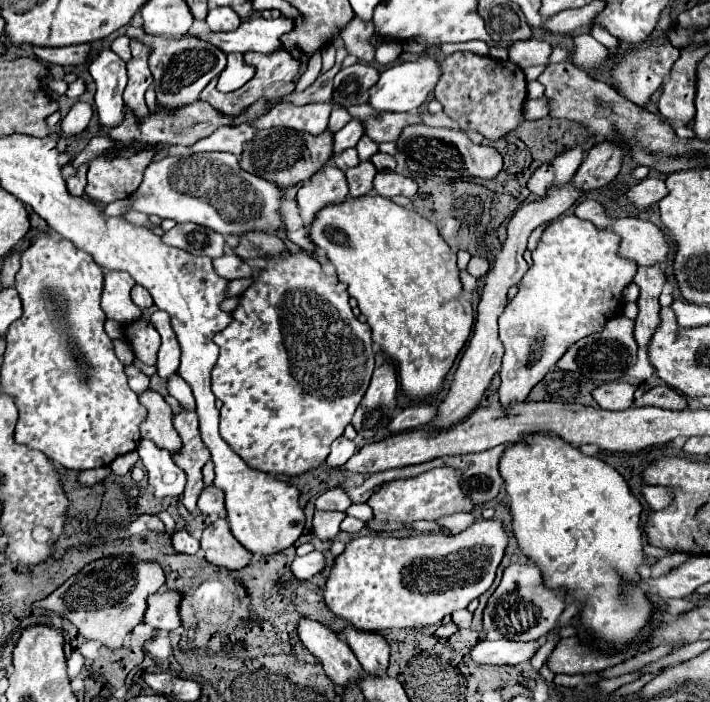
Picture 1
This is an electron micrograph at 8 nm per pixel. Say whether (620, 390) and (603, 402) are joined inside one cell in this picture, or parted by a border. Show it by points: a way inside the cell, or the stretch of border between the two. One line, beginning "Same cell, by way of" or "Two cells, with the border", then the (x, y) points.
Same cell, by way of (611, 397)

